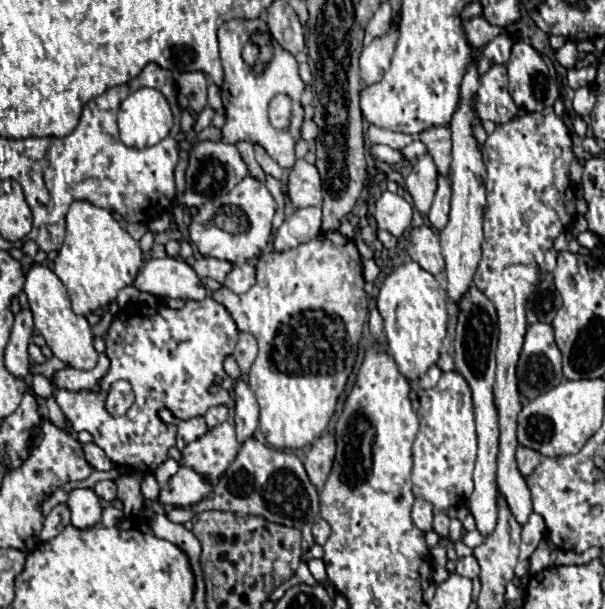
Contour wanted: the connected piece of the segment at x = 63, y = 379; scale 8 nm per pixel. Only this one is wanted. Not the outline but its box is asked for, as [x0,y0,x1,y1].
[53,354,107,390]

